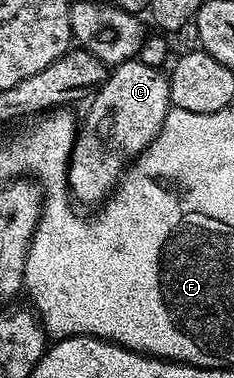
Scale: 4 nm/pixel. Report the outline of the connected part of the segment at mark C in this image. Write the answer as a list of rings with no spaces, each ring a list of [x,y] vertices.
[[[137,58],[114,67],[94,96],[76,133],[65,182],[78,205],[96,207],[111,195],[128,166],[159,136],[172,103],[168,77]]]

